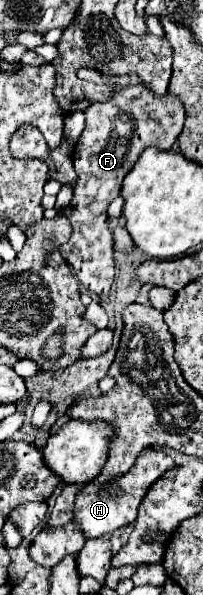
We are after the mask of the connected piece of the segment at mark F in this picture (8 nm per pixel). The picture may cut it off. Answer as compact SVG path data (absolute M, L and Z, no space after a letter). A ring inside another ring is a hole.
M81 68L79 78L95 84L111 84L115 90L107 102L93 102L85 110L85 130L73 152L73 166L77 172L75 196L71 204L63 210L63 214L71 220L73 234L67 244L59 246L59 252L73 268L83 288L99 296L107 296L115 274L113 238L107 224L107 208L113 198L119 196L125 174L135 166L137 158L147 146L171 150L183 130L185 110L181 102L177 102L177 98L173 98L171 94L155 98L149 90L141 86L139 78L131 74L117 76L115 80L101 74L99 70Z

